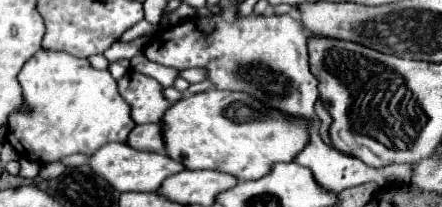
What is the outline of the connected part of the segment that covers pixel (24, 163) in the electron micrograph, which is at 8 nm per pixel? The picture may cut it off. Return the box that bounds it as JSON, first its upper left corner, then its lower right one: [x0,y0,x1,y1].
[19,157,40,179]

